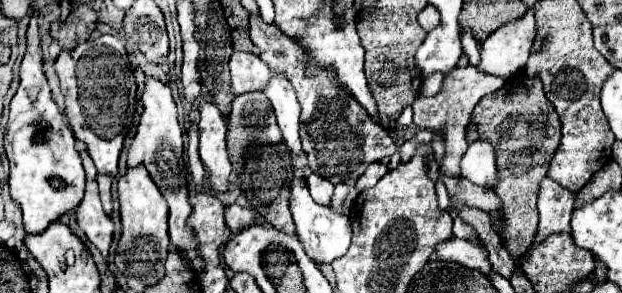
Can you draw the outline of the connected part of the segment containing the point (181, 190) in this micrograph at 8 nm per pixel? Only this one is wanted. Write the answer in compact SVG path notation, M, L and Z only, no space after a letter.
M146 77L144 81L144 93L142 93L142 105L144 111L140 115L140 123L136 129L136 135L132 137L130 149L128 149L128 165L144 163L154 183L160 187L162 195L168 201L170 207L170 221L168 221L168 233L172 245L180 251L180 255L188 261L188 267L196 273L202 271L202 261L196 253L196 237L192 229L186 225L186 217L190 215L190 203L188 203L188 187L186 187L186 169L182 163L182 129L178 123L176 103L172 99L172 89L158 77Z

